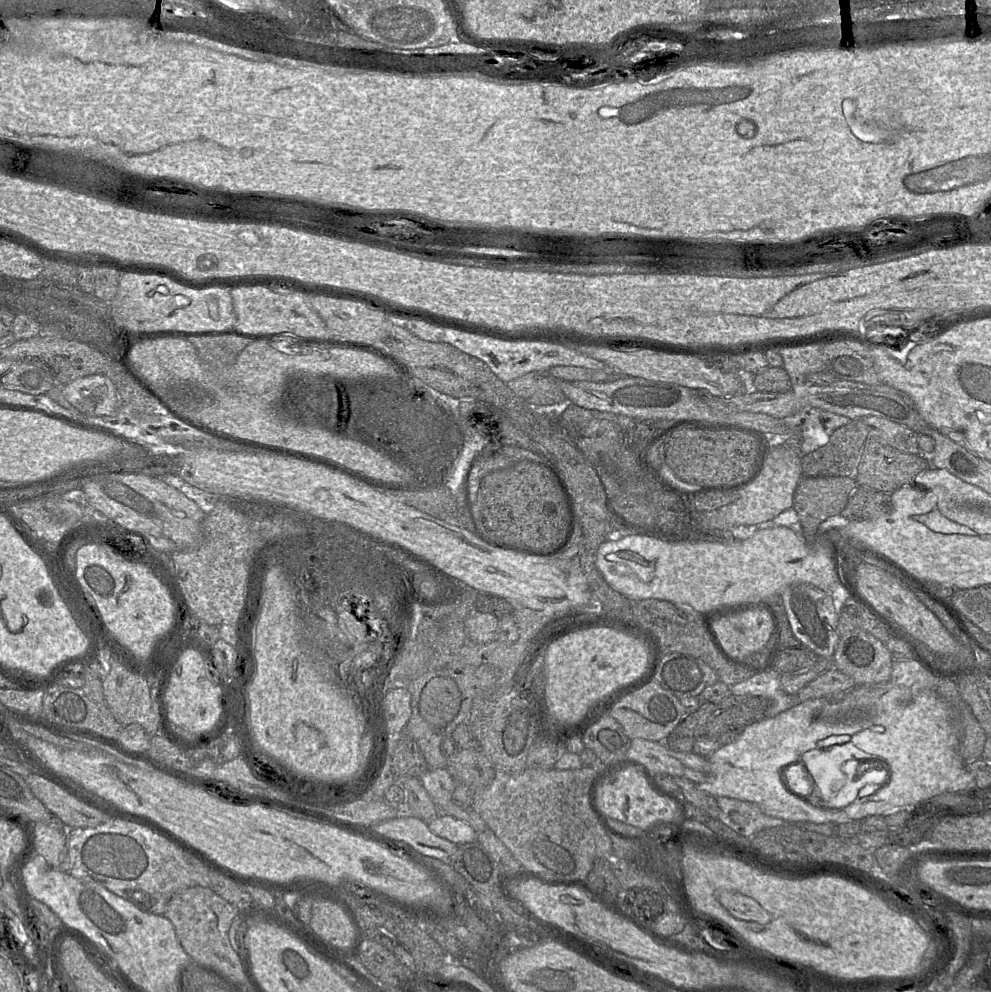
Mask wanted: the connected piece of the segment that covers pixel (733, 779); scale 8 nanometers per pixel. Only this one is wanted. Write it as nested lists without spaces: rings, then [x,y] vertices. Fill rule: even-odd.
[[[888,681],[876,685],[855,685],[839,693],[833,693],[819,698],[803,701],[771,718],[763,718],[747,727],[745,727],[738,739],[730,744],[722,745],[710,757],[710,773],[706,774],[706,781],[697,783],[698,789],[711,794],[714,797],[729,797],[742,801],[756,803],[760,809],[769,816],[783,819],[785,822],[813,822],[825,824],[840,824],[847,821],[861,820],[866,816],[880,815],[886,817],[891,813],[900,810],[910,810],[910,808],[919,801],[931,799],[942,793],[963,792],[970,786],[974,786],[974,779],[971,772],[967,770],[966,763],[960,755],[960,741],[958,737],[958,726],[953,715],[953,709],[942,699],[936,691],[924,692],[921,694],[912,694],[906,688],[899,688],[896,684]],[[882,760],[890,760],[891,764],[887,772],[887,781],[883,786],[866,785],[861,789],[859,780],[859,766],[862,762],[886,764]],[[801,762],[805,767],[807,776],[810,777],[810,794],[807,800],[798,794],[792,792],[784,783],[784,769],[789,764]]]

